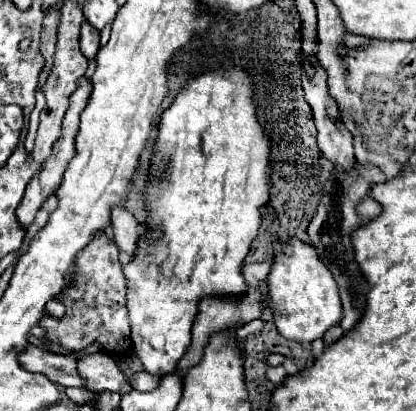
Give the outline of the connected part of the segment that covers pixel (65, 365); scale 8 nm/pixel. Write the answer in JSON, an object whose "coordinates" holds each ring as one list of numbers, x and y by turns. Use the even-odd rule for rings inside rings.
{"coordinates":[[29,345,19,361,27,371,45,373,57,385,85,389,85,379,81,379,77,373,77,357,75,355,57,355,57,353,43,351,35,345]]}

